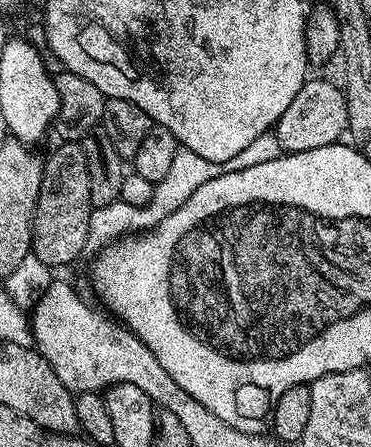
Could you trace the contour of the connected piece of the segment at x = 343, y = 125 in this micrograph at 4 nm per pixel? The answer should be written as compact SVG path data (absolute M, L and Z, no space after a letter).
M309 79L298 91L294 103L282 111L274 126L276 144L285 154L335 145L347 134L347 105L343 88L332 81Z

